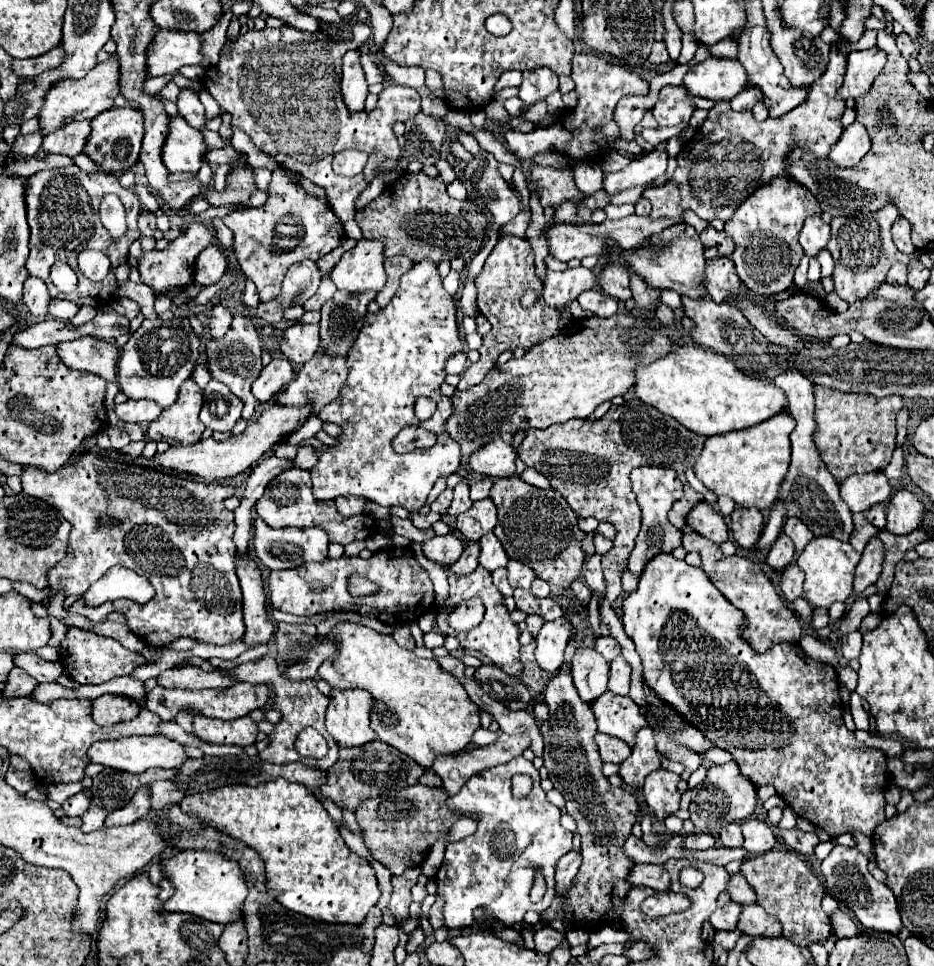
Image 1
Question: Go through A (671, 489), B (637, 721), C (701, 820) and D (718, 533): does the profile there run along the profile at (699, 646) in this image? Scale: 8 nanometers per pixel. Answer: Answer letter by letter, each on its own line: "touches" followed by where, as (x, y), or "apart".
A: touches (651, 560)
B: apart
C: touches (743, 774)
D: apart

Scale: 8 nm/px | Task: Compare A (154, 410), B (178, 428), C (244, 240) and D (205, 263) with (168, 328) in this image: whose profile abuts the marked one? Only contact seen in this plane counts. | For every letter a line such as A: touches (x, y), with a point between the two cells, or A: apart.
A: touches (149, 399)
B: touches (177, 393)
C: apart
D: apart

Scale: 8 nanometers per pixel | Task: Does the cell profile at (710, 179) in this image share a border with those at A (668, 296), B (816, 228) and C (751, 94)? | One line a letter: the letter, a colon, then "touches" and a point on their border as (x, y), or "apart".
A: apart
B: apart
C: touches (735, 110)

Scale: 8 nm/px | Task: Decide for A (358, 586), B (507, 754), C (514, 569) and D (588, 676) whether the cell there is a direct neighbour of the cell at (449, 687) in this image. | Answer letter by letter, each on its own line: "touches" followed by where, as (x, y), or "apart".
A: apart
B: touches (450, 754)
C: apart
D: apart

